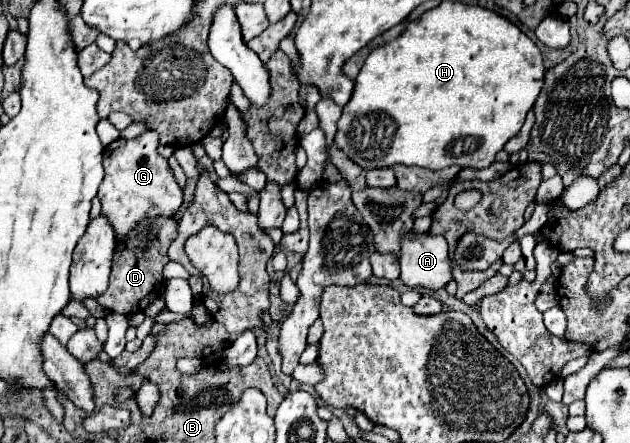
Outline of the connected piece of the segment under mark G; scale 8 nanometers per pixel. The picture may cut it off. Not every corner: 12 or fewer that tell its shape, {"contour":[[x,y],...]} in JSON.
{"contour":[[157,132],[103,152],[101,214],[117,244],[143,218],[175,216],[183,192]]}

